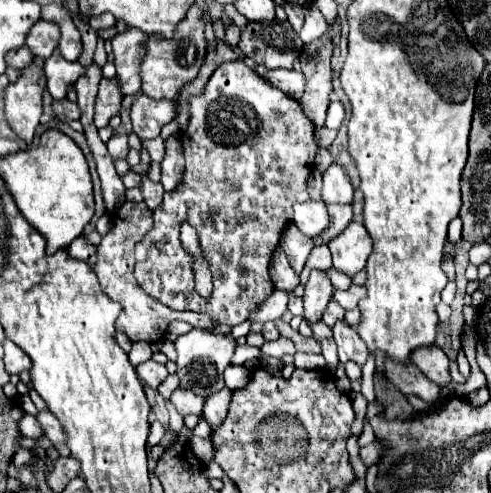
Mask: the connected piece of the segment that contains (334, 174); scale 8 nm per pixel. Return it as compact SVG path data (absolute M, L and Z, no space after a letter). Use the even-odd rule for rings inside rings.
M331 163L323 173L323 197L325 203L351 203L353 201L353 185L339 163Z

